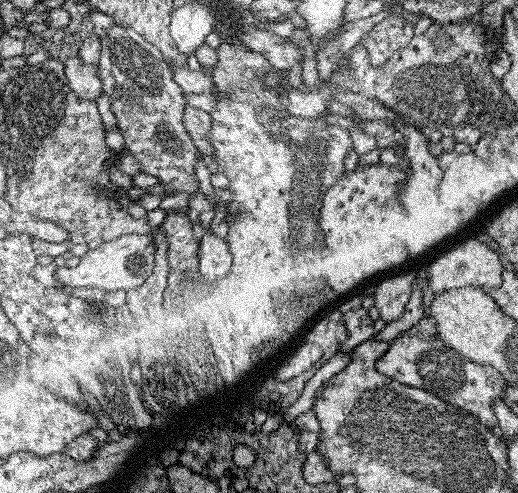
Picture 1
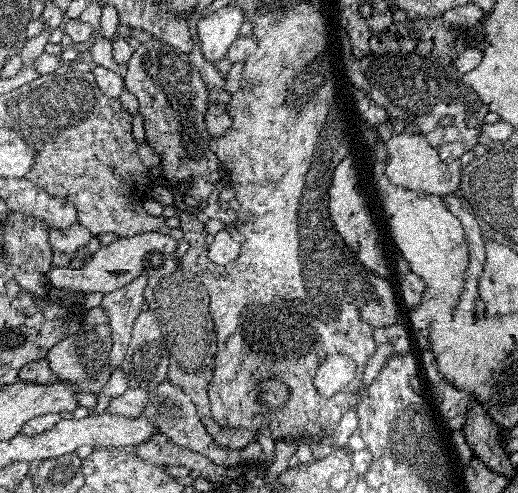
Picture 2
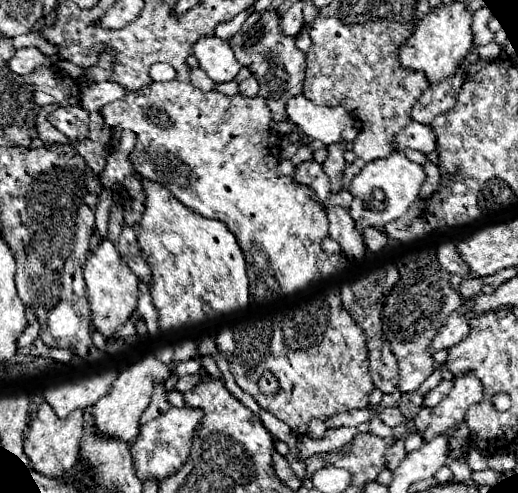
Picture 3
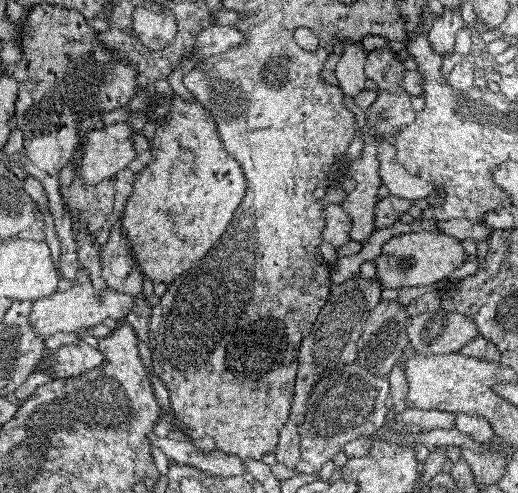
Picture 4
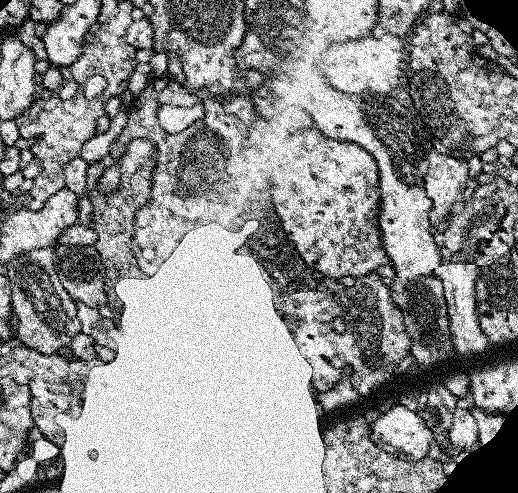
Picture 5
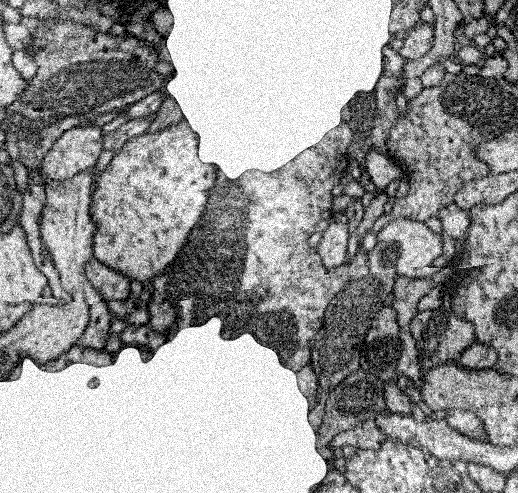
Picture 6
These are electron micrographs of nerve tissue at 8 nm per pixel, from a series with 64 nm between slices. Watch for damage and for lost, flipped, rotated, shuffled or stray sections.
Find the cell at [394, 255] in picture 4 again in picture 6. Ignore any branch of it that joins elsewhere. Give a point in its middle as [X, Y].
[399, 249]

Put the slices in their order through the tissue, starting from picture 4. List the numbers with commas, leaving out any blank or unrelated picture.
4, 3, 6, 2, 1, 5

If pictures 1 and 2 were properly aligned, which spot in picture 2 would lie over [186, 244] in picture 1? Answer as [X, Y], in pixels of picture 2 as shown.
[200, 245]

